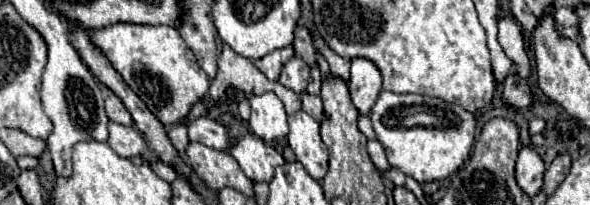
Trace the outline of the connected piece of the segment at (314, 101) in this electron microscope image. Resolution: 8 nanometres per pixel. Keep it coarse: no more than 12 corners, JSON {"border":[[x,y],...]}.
{"border":[[303,92],[301,104],[317,122],[327,120],[323,100]]}

